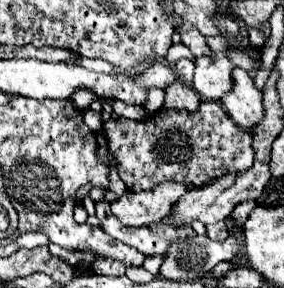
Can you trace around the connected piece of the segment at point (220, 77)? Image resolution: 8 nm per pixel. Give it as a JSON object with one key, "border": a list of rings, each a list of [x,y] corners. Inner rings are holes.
{"border":[[[213,53],[209,65],[207,65],[207,57],[197,57],[193,89],[203,99],[219,101],[233,87],[231,69],[233,69],[233,63],[227,59],[225,53]]]}

